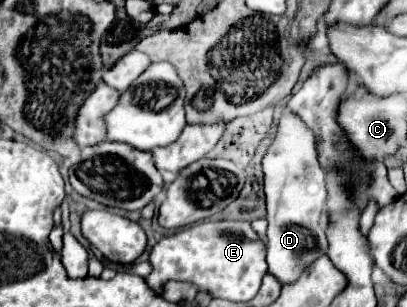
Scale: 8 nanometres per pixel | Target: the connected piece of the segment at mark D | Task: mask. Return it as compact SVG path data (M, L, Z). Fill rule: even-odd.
M288 109L280 117L278 135L262 159L262 169L268 205L268 271L282 283L290 283L316 255L328 251L328 241L320 225L326 207L326 175L318 165L316 141Z

